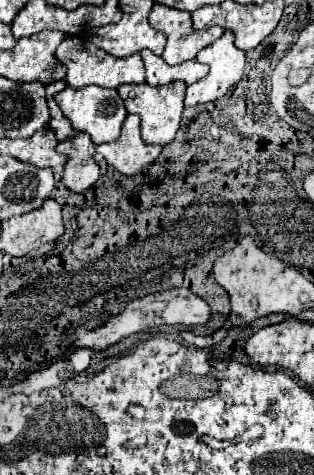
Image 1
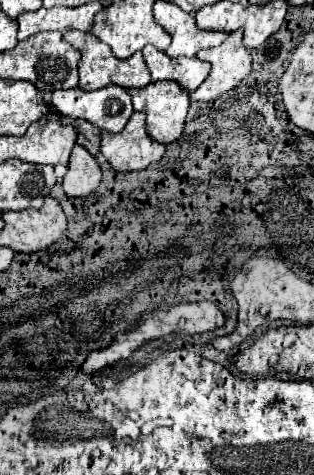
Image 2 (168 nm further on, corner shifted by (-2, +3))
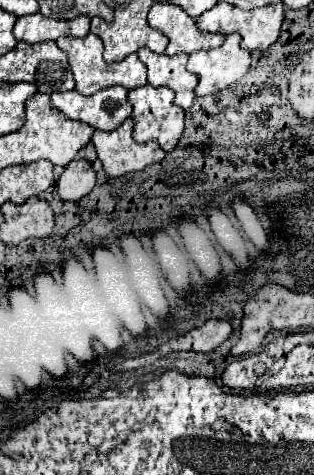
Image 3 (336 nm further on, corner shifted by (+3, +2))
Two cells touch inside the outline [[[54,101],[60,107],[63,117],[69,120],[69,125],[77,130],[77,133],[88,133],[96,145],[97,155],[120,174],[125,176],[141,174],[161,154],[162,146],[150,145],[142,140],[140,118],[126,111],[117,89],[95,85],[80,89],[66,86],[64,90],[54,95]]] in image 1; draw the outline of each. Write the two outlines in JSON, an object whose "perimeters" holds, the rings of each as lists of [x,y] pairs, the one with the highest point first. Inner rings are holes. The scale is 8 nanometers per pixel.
{"perimeters":[[[[95,85],[80,89],[66,86],[64,90],[54,95],[54,101],[60,107],[63,117],[69,120],[69,125],[77,130],[77,133],[88,133],[95,145],[118,139],[124,119],[128,115],[124,101],[120,98],[117,89],[102,88]]],[[[128,113],[120,137],[113,142],[97,144],[96,152],[120,174],[135,176],[158,159],[162,148],[142,140],[140,118]]]]}

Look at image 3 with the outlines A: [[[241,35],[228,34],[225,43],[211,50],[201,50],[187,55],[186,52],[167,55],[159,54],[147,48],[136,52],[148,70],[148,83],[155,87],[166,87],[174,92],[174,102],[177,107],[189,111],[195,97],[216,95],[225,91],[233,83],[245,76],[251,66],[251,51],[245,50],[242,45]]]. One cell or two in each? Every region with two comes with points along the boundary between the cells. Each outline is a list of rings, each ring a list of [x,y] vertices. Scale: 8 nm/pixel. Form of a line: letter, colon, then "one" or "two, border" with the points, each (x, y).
A: two, border (188, 55), (185, 67), (196, 76), (197, 83), (194, 88), (196, 96)

